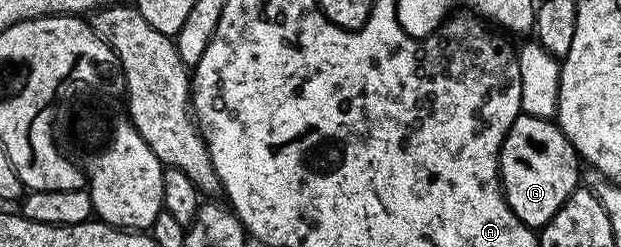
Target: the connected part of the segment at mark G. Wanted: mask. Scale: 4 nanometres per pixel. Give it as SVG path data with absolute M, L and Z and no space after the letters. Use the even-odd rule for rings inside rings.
M519 113L518 118L508 128L506 139L502 141L502 148L498 156L498 169L502 192L506 196L506 202L512 208L512 212L525 226L541 228L556 216L556 212L566 203L573 190L579 189L578 166L580 159L574 153L574 145L563 136L562 129L551 119L537 118L531 114Z

